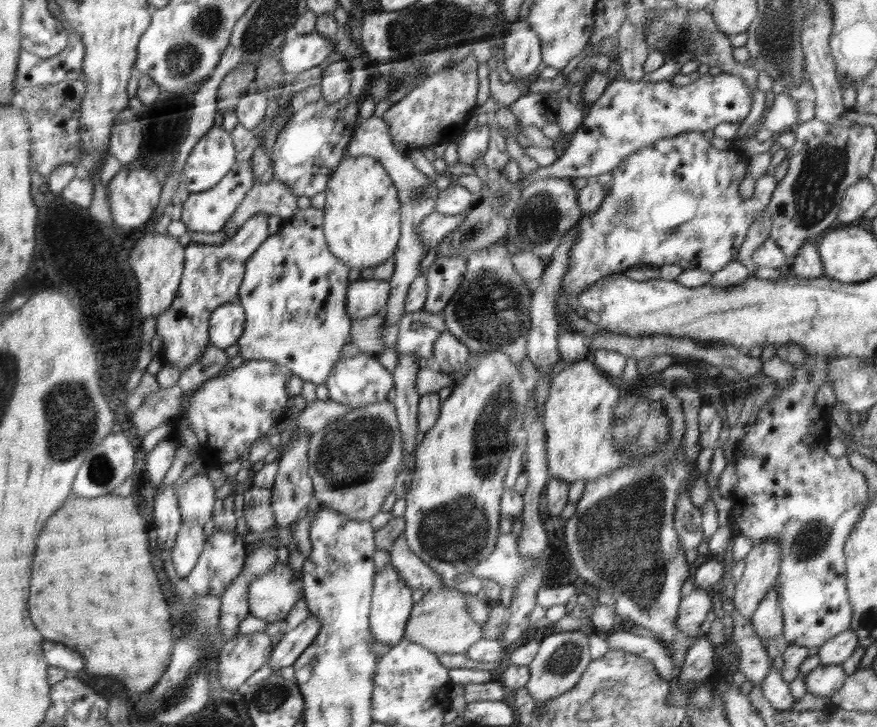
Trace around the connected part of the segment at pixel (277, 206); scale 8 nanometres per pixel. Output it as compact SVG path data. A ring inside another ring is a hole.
M276 178L268 183L254 183L241 206L236 208L236 212L226 221L223 230L227 240L230 240L253 214L262 212L279 216L281 219L290 219L299 208L297 197L286 188L288 185Z

